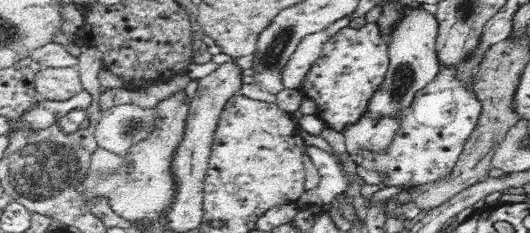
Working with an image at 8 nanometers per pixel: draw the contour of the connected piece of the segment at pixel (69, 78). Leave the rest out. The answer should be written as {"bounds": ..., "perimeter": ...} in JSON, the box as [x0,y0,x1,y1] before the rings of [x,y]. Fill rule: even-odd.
{"bounds":[33,67,83,101],"perimeter":[[[77,67],[42,68],[33,85],[45,100],[68,101],[83,90]]]}

